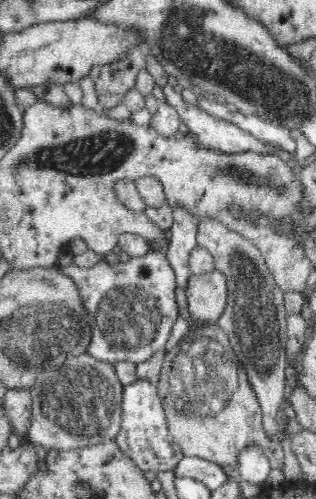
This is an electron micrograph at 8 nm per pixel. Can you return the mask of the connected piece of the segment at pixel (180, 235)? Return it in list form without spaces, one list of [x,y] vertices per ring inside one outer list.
[[[176,205],[173,208],[173,224],[170,229],[168,251],[166,254],[169,264],[175,270],[175,281],[181,289],[187,289],[189,283],[190,269],[188,259],[191,250],[198,245],[197,234],[199,219],[193,216],[191,212],[183,208],[182,205]]]

